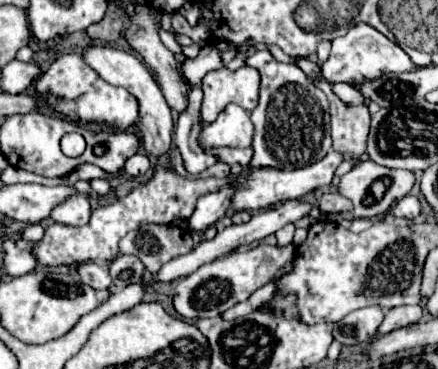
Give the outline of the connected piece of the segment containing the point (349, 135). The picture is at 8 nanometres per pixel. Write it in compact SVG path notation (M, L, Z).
M314 80L312 83L322 89L330 101L334 151L342 153L346 159L360 157L366 151L366 139L368 139L368 131L370 131L368 107L364 103L360 103L360 105L342 103L340 97L332 93L328 82Z

